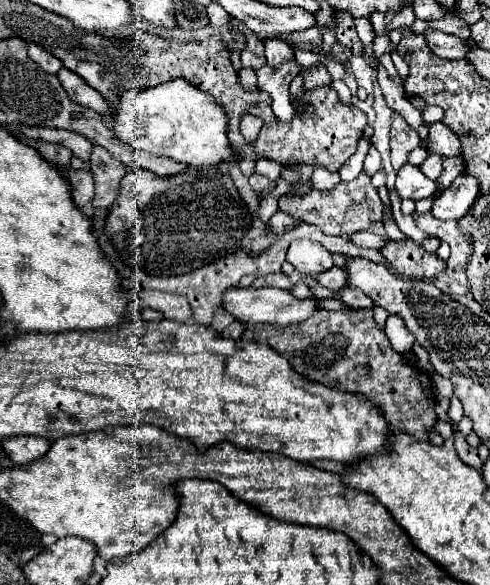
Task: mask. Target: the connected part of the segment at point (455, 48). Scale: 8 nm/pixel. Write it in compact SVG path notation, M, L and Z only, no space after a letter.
M426 31L424 33L428 45L432 51L438 53L438 57L446 57L446 59L468 59L468 53L472 49L468 39L458 39L458 37L450 37L444 35L442 31Z

